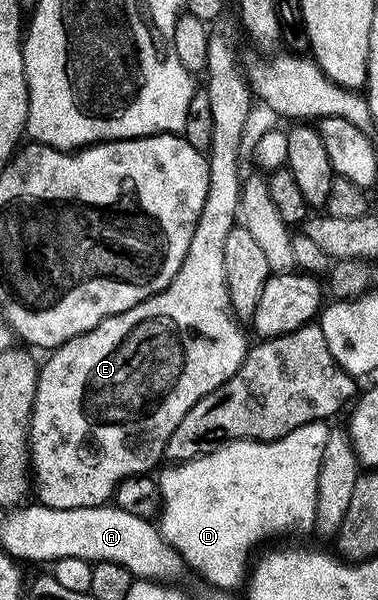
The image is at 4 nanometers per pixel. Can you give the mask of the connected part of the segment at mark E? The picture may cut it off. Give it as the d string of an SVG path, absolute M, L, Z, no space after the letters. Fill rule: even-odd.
M213 31L209 35L205 69L206 75L208 74L206 87L208 97L210 98L210 111L214 113L214 130L212 131L210 146L206 153L208 157L210 184L206 190L206 202L202 206L200 217L194 226L194 234L190 238L190 250L186 250L186 258L182 262L178 274L174 274L171 282L158 294L146 298L138 306L134 306L122 314L114 314L110 318L98 322L98 326L94 326L94 330L83 332L74 338L70 338L61 348L55 349L49 355L52 357L45 364L43 361L39 365L38 371L40 377L36 383L36 401L32 407L32 419L28 429L28 447L30 449L30 476L34 481L34 496L36 492L37 497L35 496L35 499L41 505L48 505L52 508L98 507L100 505L107 505L113 499L116 487L124 479L130 479L131 476L143 476L149 471L147 468L154 467L159 460L162 460L164 448L168 444L170 434L174 434L174 430L178 430L178 422L182 422L182 418L186 418L189 410L202 398L206 398L206 394L218 390L238 371L242 366L244 356L249 350L250 340L244 337L244 332L240 329L242 327L241 321L234 318L233 311L229 307L223 247L226 246L226 238L229 237L232 228L237 227L238 224L238 209L240 207L242 183L239 148L240 143L244 140L244 127L248 124L248 115L252 112L254 93L250 87L250 81L245 69L243 67L240 69L240 60L236 57L236 44L224 32Z

